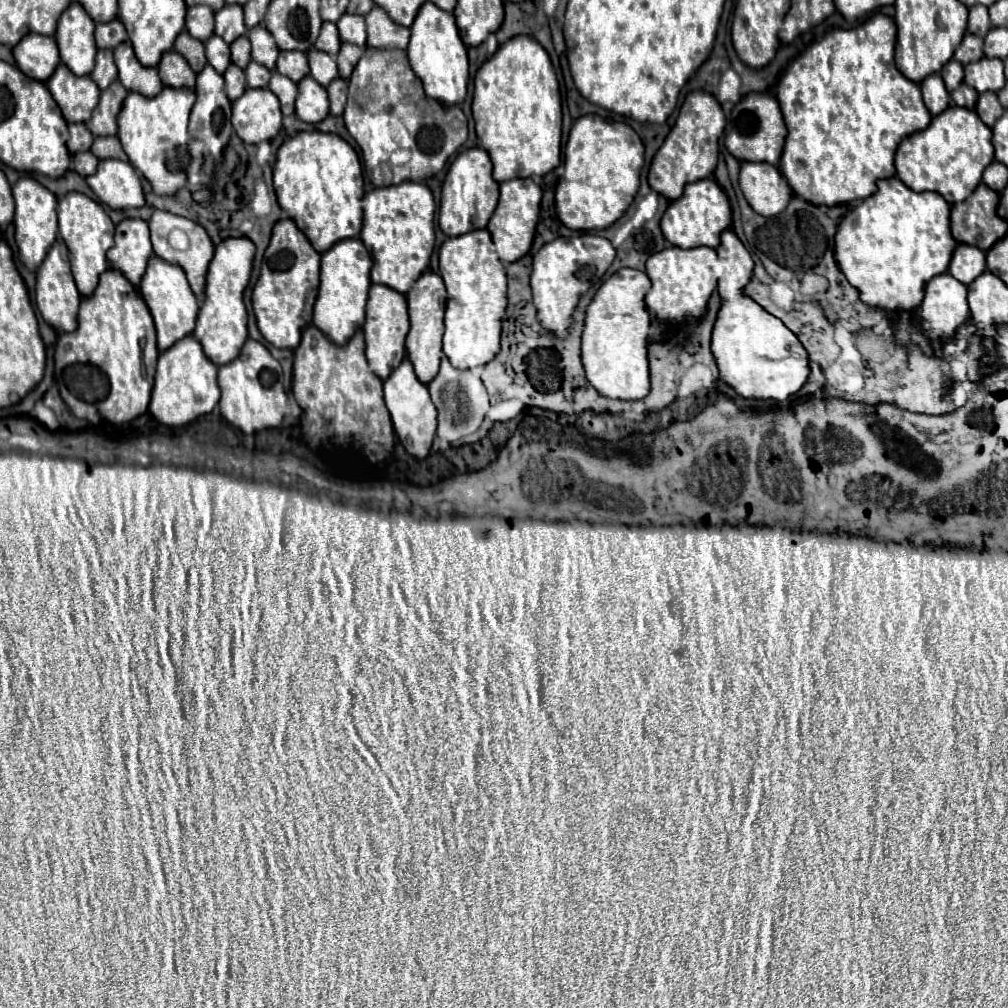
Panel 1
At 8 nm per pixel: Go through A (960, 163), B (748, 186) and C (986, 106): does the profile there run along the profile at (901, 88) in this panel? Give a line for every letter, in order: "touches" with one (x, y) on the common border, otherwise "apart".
A: touches (903, 138)
B: touches (785, 179)
C: apart

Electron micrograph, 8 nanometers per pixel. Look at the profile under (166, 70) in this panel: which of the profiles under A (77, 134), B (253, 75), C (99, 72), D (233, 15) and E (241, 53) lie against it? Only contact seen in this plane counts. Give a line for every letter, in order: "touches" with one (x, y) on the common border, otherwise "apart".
A: apart
B: apart
C: apart
D: apart
E: apart

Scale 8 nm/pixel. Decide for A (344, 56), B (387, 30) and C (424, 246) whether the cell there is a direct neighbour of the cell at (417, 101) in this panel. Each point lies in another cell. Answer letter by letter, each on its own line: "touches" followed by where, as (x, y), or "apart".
A: touches (356, 63)
B: touches (386, 47)
C: touches (401, 182)

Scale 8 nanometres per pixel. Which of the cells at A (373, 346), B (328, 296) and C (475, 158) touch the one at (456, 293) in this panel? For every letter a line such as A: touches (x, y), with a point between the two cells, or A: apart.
A: apart
B: apart
C: touches (467, 231)

